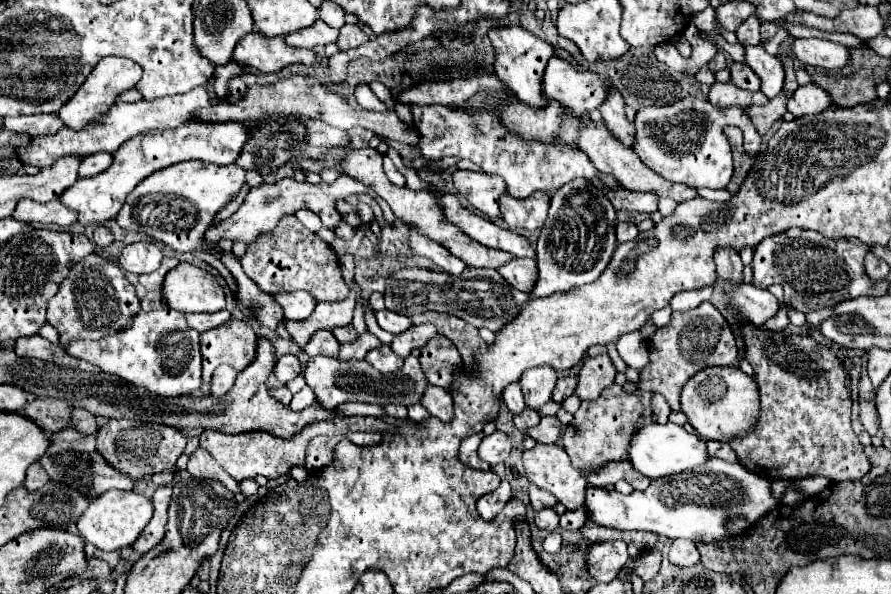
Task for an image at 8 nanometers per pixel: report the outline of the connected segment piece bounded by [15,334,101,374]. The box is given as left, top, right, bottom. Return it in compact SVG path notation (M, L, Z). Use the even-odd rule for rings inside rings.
M39 334L33 336L21 336L15 340L15 352L17 356L27 356L27 358L39 358L45 362L53 362L59 366L67 366L67 368L79 368L85 372L101 372L97 366L85 362L85 360L77 360L73 356L69 356L59 344L51 344L45 338L41 338Z

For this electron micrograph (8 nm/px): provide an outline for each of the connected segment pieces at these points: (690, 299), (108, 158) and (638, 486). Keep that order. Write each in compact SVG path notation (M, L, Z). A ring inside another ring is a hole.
M707 286L703 290L693 290L693 292L679 292L671 298L671 308L673 310L689 310L699 306L701 302L709 300L713 294L713 286Z
M97 152L93 156L85 156L79 164L79 176L95 176L105 168L109 168L111 162L113 162L113 156L109 152Z
M629 460L607 464L605 468L601 468L601 472L593 472L587 476L587 482L597 488L605 488L607 484L617 484L619 480L629 482L635 490L645 490L651 482L647 476L641 476L635 468L631 468Z

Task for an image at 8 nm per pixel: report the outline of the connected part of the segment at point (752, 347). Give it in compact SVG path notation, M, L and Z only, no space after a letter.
M727 304L727 308L737 318L737 322L745 326L745 354L755 370L753 378L759 384L761 394L761 416L755 430L749 436L731 442L739 462L757 476L771 480L801 480L805 476L825 476L831 482L861 480L869 472L871 464L851 428L849 374L843 362L833 350L809 336L779 336L761 328L753 328L741 314L737 314L737 310L731 308L731 304Z

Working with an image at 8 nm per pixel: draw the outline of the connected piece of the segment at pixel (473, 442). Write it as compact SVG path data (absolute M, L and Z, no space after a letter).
M473 434L473 436L465 438L465 440L461 442L461 448L459 448L459 458L461 458L463 464L467 464L467 466L471 466L471 468L487 472L487 470L491 470L491 466L485 464L485 462L477 456L477 446L479 446L481 438L483 438L483 434Z

